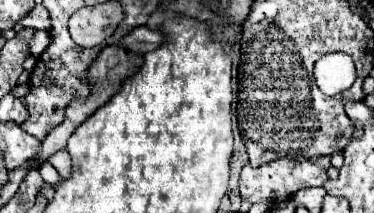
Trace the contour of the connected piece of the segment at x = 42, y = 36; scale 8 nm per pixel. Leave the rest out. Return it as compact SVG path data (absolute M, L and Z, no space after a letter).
M35 31L33 41L29 43L29 51L33 57L37 57L47 49L47 45L49 45L49 33L47 31Z

